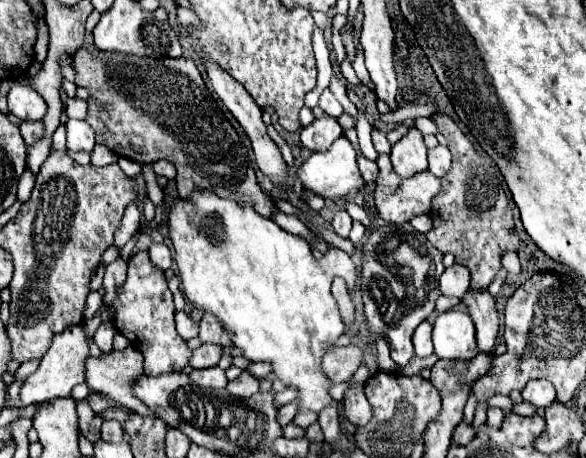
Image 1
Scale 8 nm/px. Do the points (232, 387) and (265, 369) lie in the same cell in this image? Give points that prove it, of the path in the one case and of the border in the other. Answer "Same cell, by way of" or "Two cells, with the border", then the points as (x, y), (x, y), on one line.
Two cells, with the border (242, 372), (247, 372), (247, 374), (250, 374), (251, 376), (258, 378), (260, 381)

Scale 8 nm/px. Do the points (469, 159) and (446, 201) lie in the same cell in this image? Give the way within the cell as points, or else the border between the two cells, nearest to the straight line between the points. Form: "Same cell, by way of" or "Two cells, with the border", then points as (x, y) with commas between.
Same cell, by way of (456, 179)

